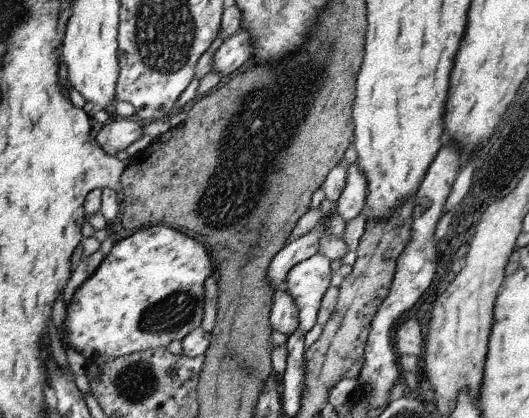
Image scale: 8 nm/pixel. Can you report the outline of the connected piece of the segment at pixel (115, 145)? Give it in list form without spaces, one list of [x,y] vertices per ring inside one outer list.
[[[134,116],[113,117],[98,132],[96,140],[99,140],[104,152],[115,156],[120,151],[126,151],[130,144],[143,135],[142,126],[144,125]]]

